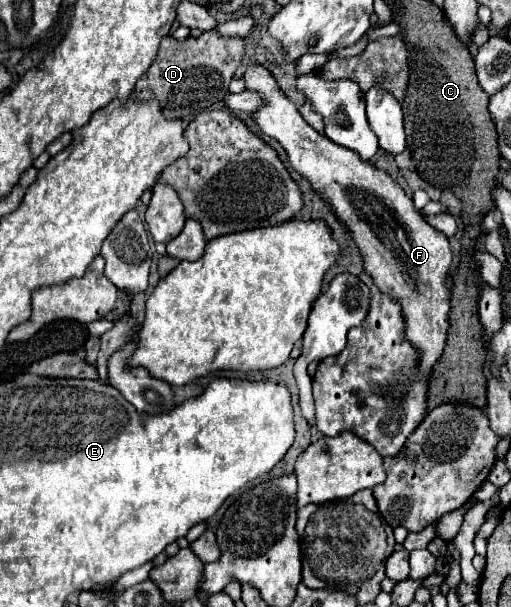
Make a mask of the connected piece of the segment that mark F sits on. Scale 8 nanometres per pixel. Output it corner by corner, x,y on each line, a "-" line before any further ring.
259,64
249,66
243,80
247,82
247,90
257,90
259,94
263,94
267,98
267,106
263,106
255,112
255,120
257,120
259,128
267,136
275,138
287,150
291,166
313,184
315,192
325,194
331,200
331,204
337,210
337,216
347,224
347,228
349,228
349,232
361,252
363,266
371,274
375,286
381,292
389,294
395,302
401,304
405,324
407,324
405,338
421,352
421,372
425,376
429,376
433,364
437,362
437,358
441,356
441,352
445,348
445,338
447,338
447,328
449,328
449,292
451,290
447,286
447,278
449,278
447,270
451,266
451,248
449,248
447,236
423,220
421,212
417,212
413,208
413,200
403,192
403,188
387,172
377,170
369,162
361,162
353,150
341,148
339,144
333,144
329,138
315,132
303,120
297,106
279,90
273,74
267,68
263,68

